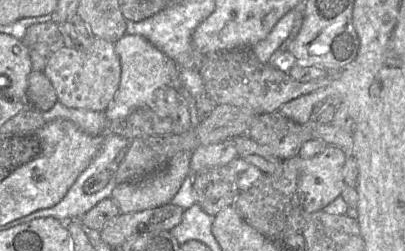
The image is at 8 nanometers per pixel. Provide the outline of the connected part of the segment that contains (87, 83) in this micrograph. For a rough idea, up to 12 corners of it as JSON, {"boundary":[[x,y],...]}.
{"boundary":[[114,43],[63,46],[43,72],[57,100],[104,111],[118,90]]}

